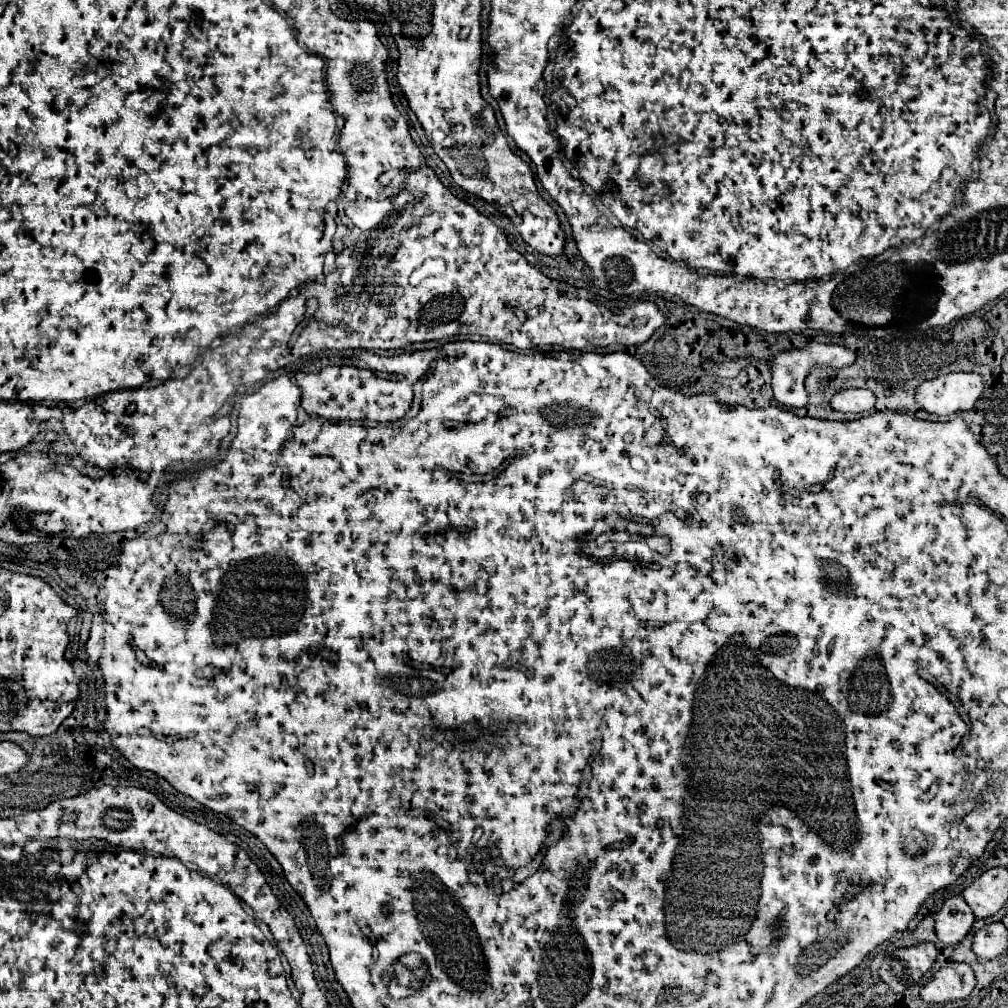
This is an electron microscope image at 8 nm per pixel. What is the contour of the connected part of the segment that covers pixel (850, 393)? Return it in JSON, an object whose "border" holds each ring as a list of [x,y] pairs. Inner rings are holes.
{"border":[[[844,388],[834,394],[832,406],[840,412],[854,412],[854,414],[870,414],[874,410],[874,394],[870,390],[858,388]]]}

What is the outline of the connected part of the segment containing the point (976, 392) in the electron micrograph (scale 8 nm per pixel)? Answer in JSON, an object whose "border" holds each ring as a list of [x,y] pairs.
{"border":[[[950,372],[922,382],[916,388],[916,402],[930,414],[950,416],[958,410],[972,410],[982,394],[982,386],[984,382],[978,374]]]}

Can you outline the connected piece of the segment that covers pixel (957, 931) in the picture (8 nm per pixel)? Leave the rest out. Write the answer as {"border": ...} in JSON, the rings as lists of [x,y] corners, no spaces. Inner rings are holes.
{"border":[[[962,896],[948,898],[936,914],[936,934],[944,944],[960,942],[974,924],[974,914]]]}

